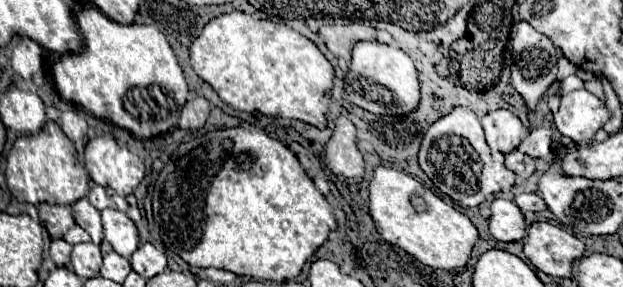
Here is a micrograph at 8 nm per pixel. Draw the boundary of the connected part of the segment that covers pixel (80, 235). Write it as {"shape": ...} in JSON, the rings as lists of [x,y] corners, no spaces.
{"shape":[[[74,225],[74,227],[64,235],[64,239],[66,239],[70,245],[76,245],[76,243],[82,243],[82,241],[90,241],[90,235],[88,235],[82,227]]]}

